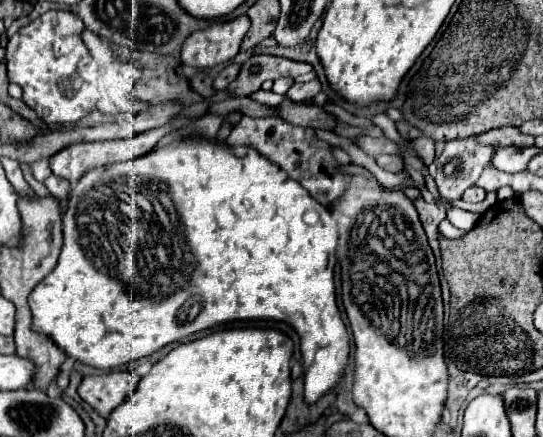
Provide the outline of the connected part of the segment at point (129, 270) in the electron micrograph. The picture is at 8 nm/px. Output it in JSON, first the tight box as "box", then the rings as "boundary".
{"box":[30,136,348,404],"boundary":[[[178,136],[170,144],[138,156],[134,160],[106,164],[88,170],[70,190],[68,208],[62,216],[64,220],[64,244],[58,256],[56,268],[34,288],[30,294],[32,308],[32,328],[36,332],[48,334],[68,356],[96,368],[116,368],[130,360],[150,356],[170,342],[178,342],[194,332],[212,328],[222,322],[232,320],[284,320],[300,336],[300,350],[304,362],[304,398],[314,404],[326,390],[336,388],[338,378],[348,360],[348,332],[342,322],[336,290],[334,290],[334,264],[336,264],[336,240],[338,230],[332,222],[330,210],[320,202],[314,202],[306,188],[298,186],[280,166],[270,162],[252,146],[228,146],[216,138],[206,136]]]}

